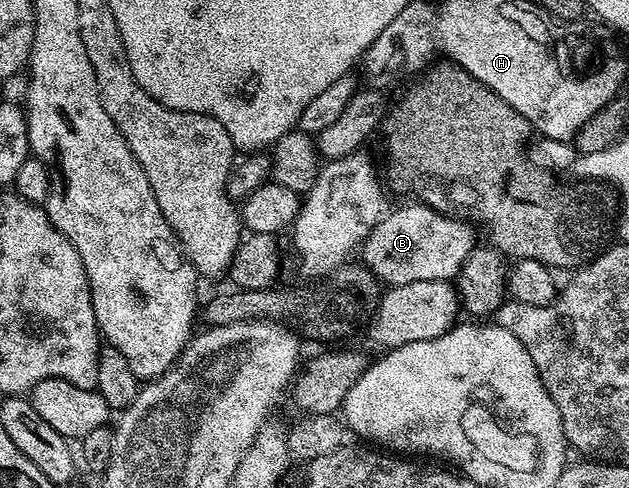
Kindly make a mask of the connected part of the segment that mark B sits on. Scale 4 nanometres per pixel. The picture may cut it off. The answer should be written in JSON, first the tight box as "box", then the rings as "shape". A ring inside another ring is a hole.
{"box":[361,203,477,287],"shape":[[[411,203],[415,205],[403,205],[400,209],[395,209],[388,212],[386,215],[379,218],[379,222],[371,228],[371,233],[365,240],[363,240],[361,246],[361,257],[362,264],[366,265],[367,270],[371,272],[376,281],[382,283],[384,286],[390,287],[392,285],[404,285],[405,283],[417,283],[421,279],[433,279],[434,281],[451,281],[455,279],[458,273],[462,269],[462,264],[465,263],[465,259],[470,255],[477,247],[477,241],[475,241],[475,233],[466,225],[463,221],[458,221],[458,216],[455,215],[444,215],[439,213],[436,209],[430,209],[428,205],[422,203]]]}

